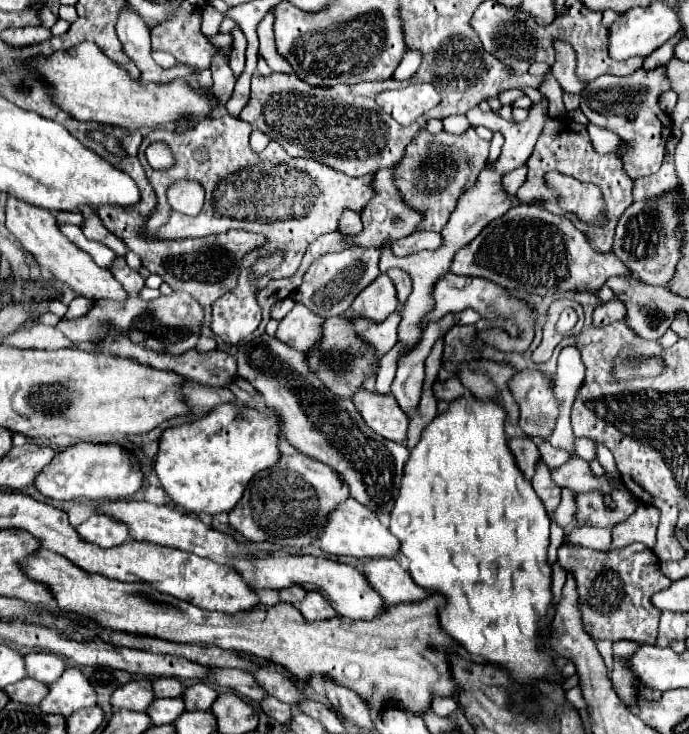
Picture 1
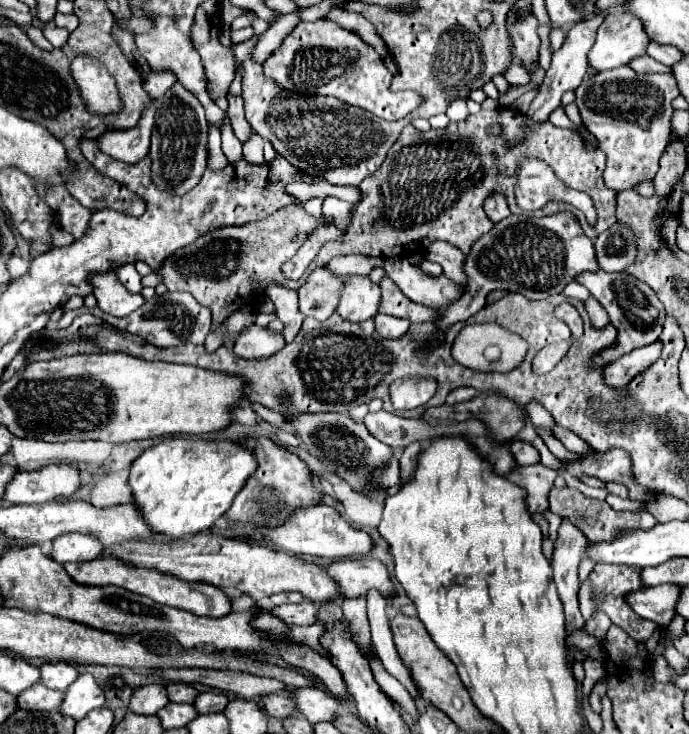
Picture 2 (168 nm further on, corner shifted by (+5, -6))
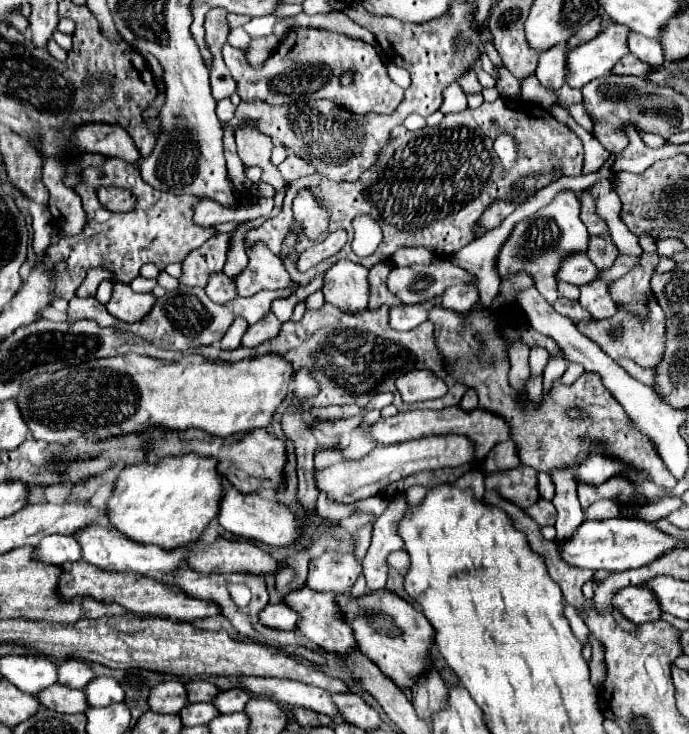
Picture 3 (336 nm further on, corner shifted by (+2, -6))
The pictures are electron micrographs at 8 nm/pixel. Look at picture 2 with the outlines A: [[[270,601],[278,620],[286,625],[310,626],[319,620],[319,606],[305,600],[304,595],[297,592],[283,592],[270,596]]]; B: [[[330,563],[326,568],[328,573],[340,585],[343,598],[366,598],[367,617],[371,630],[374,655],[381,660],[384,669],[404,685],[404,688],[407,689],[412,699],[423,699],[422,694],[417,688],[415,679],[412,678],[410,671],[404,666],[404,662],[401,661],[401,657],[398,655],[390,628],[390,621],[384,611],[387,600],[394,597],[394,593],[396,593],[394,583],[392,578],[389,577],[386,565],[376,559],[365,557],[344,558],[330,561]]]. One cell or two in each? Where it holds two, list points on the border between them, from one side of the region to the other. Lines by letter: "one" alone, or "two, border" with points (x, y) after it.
A: two, border (304, 600), (289, 602), (275, 606)
B: two, border (364, 597), (374, 589), (386, 600)

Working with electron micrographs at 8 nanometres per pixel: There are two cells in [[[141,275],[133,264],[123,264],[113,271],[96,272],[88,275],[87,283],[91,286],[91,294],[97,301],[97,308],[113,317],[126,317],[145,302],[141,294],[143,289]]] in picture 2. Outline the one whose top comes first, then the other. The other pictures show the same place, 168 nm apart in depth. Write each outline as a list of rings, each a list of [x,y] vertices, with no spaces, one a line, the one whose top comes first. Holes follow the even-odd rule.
[[[123,264],[114,268],[114,273],[118,279],[123,283],[124,287],[131,291],[131,293],[141,293],[143,289],[141,282],[141,275],[136,271],[133,264]]]
[[[113,271],[88,275],[87,283],[97,301],[97,308],[113,317],[126,317],[145,302],[141,293],[131,293]]]

